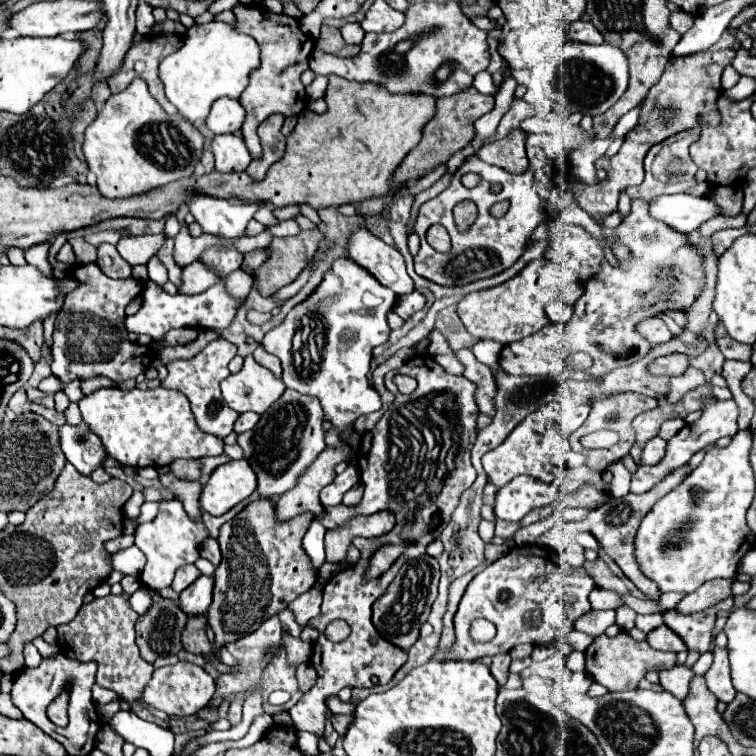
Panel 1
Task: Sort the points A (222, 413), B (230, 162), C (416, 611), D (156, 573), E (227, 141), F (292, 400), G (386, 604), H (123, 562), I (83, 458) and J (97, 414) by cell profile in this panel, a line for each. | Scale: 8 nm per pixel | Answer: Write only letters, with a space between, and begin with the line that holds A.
A
B E
C G
D
F
H
I
J

